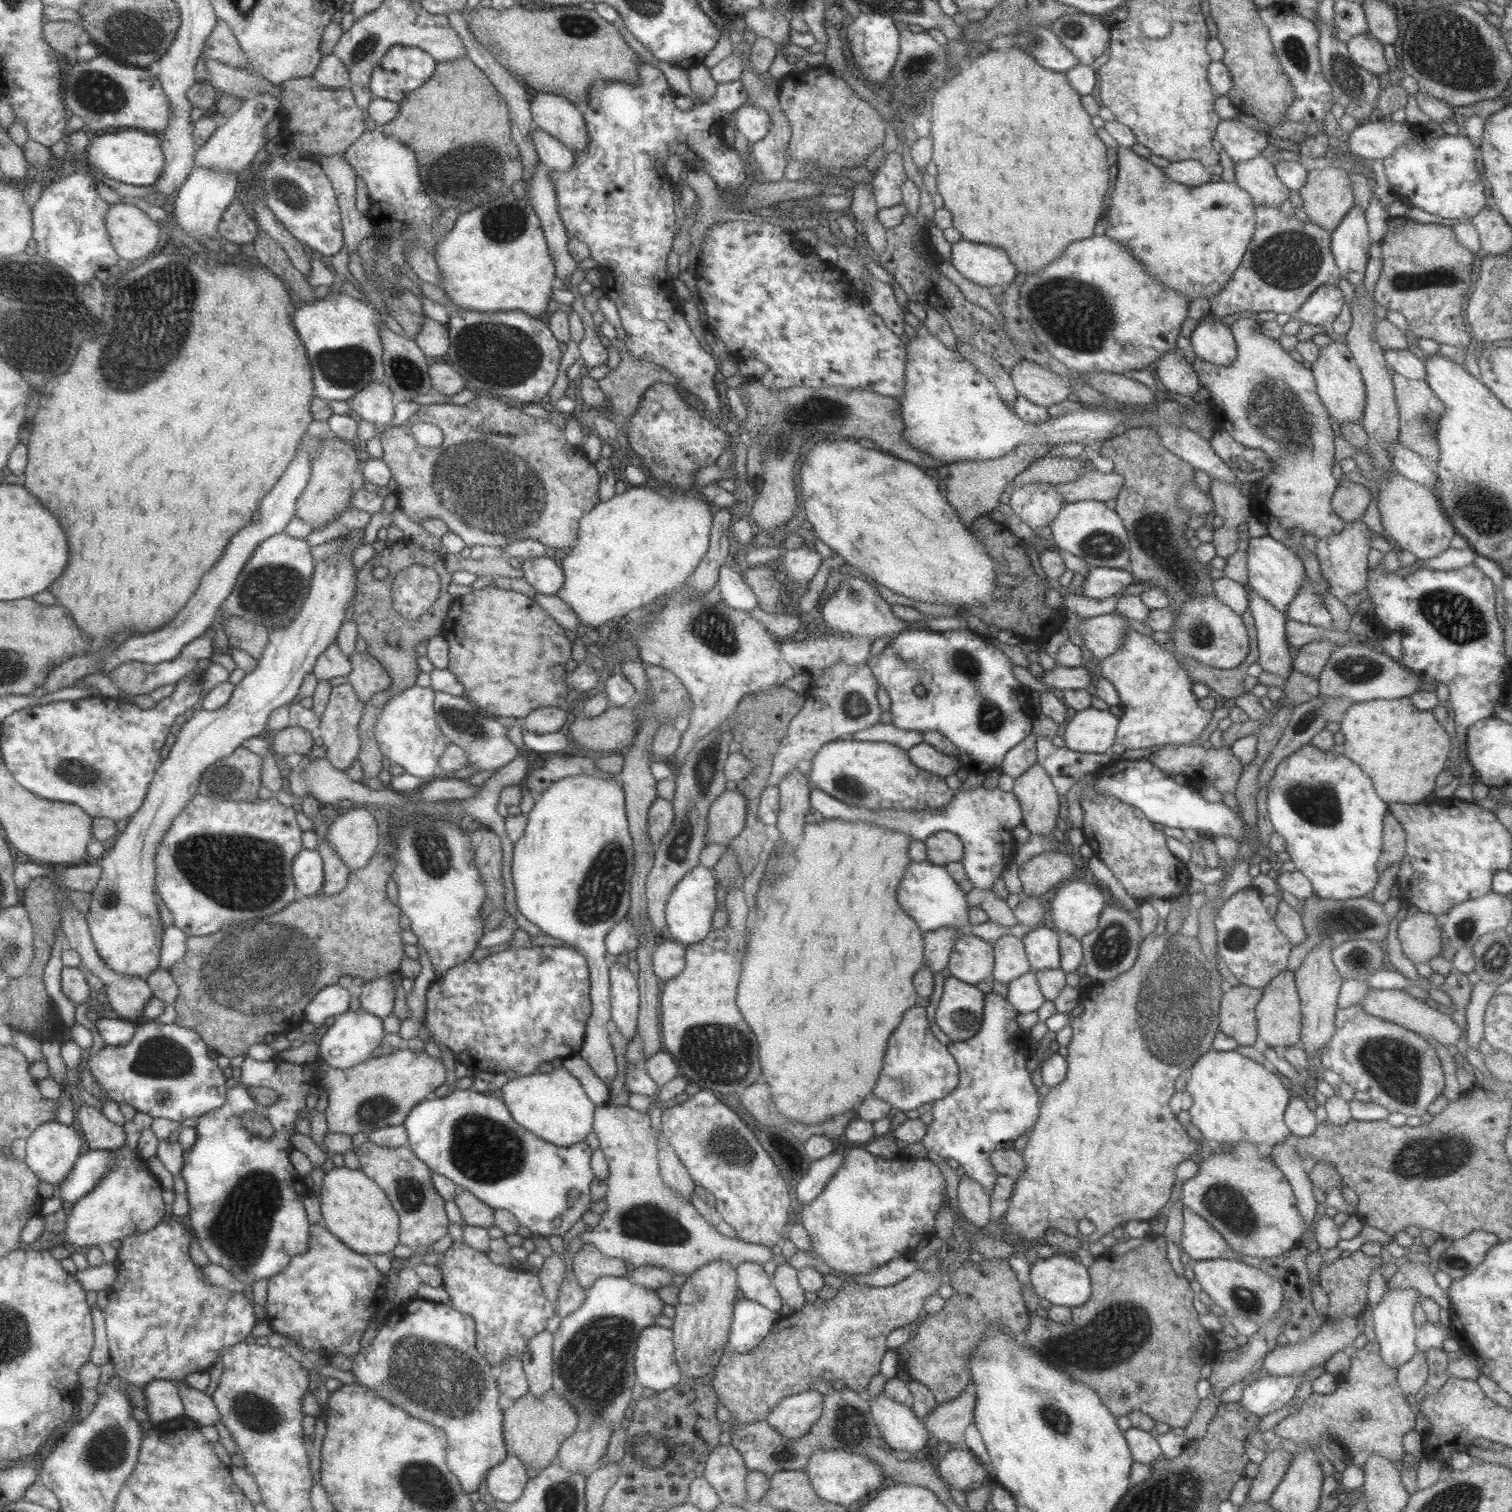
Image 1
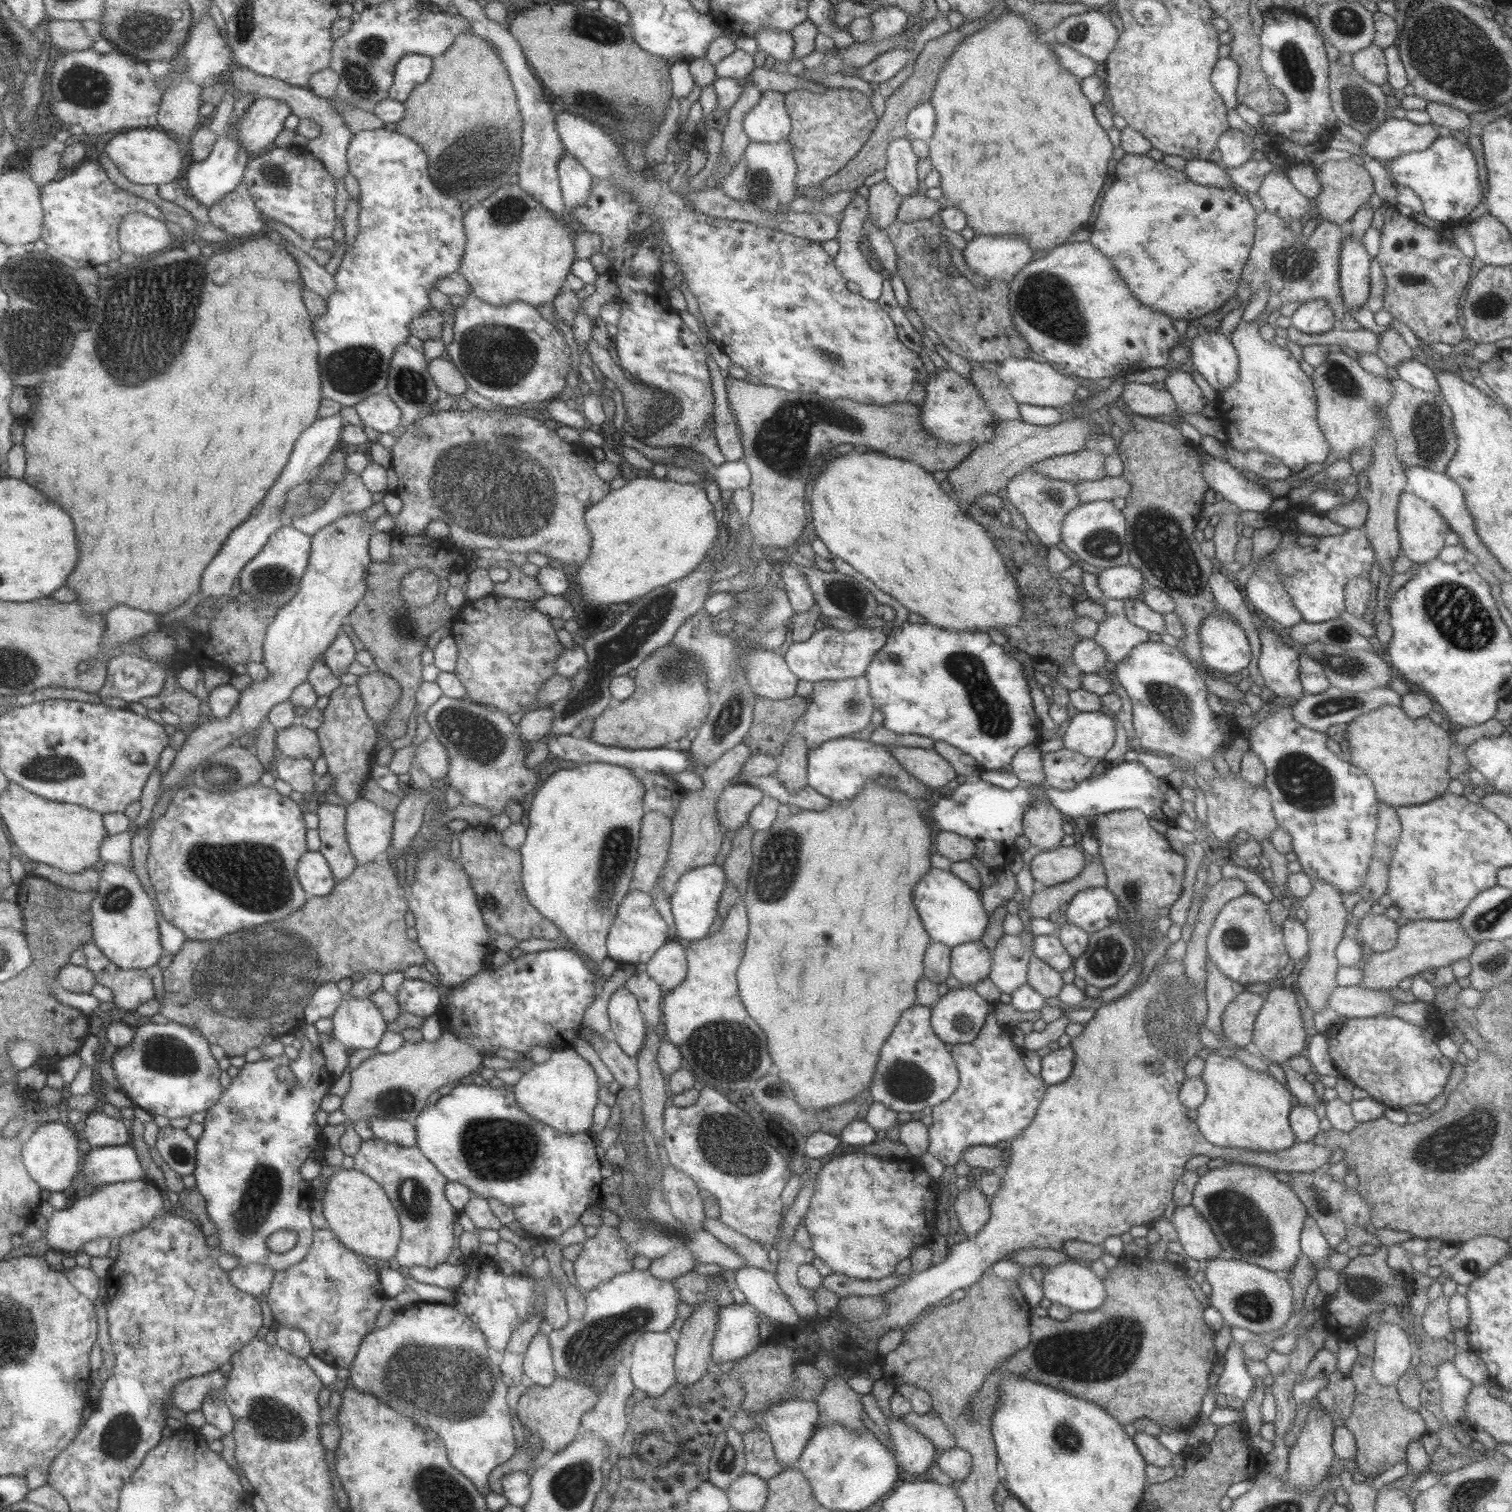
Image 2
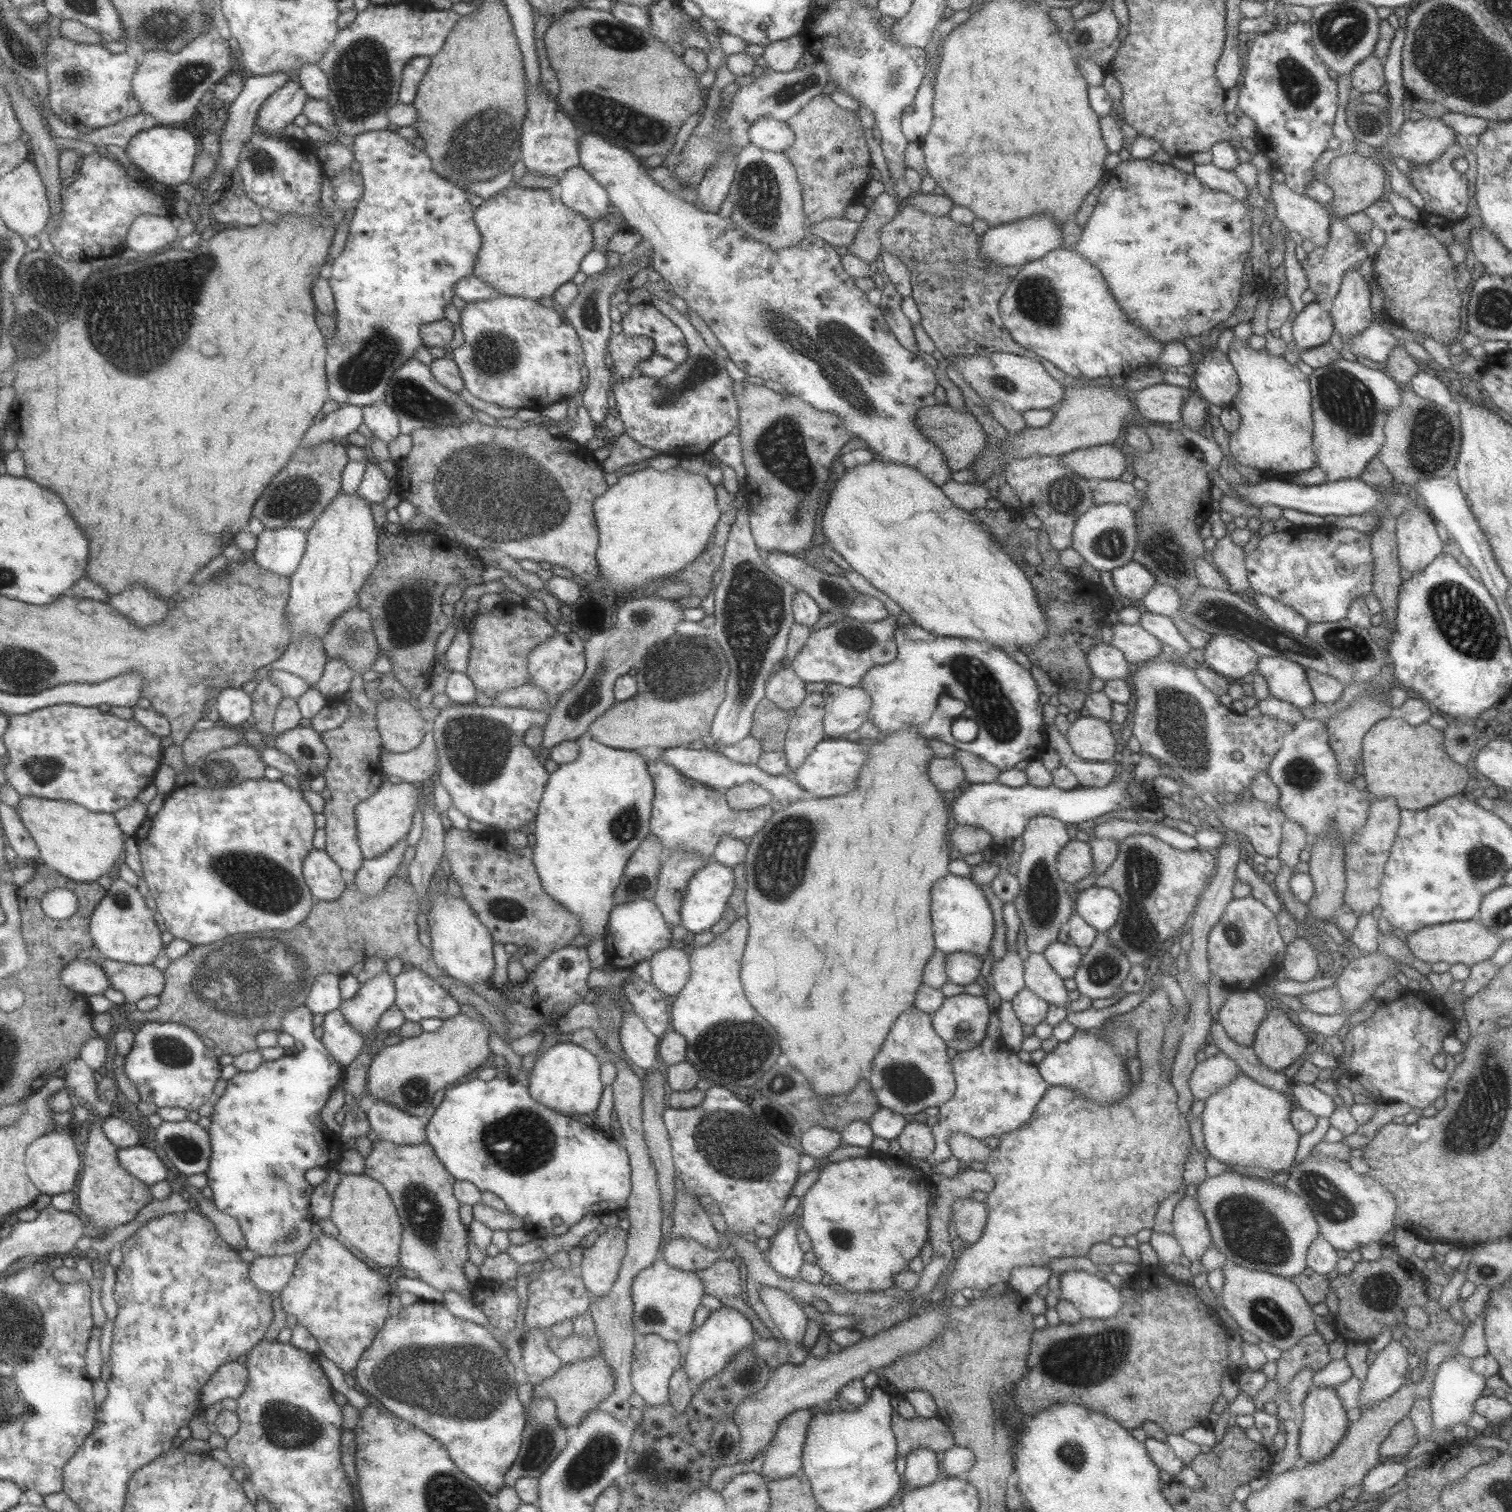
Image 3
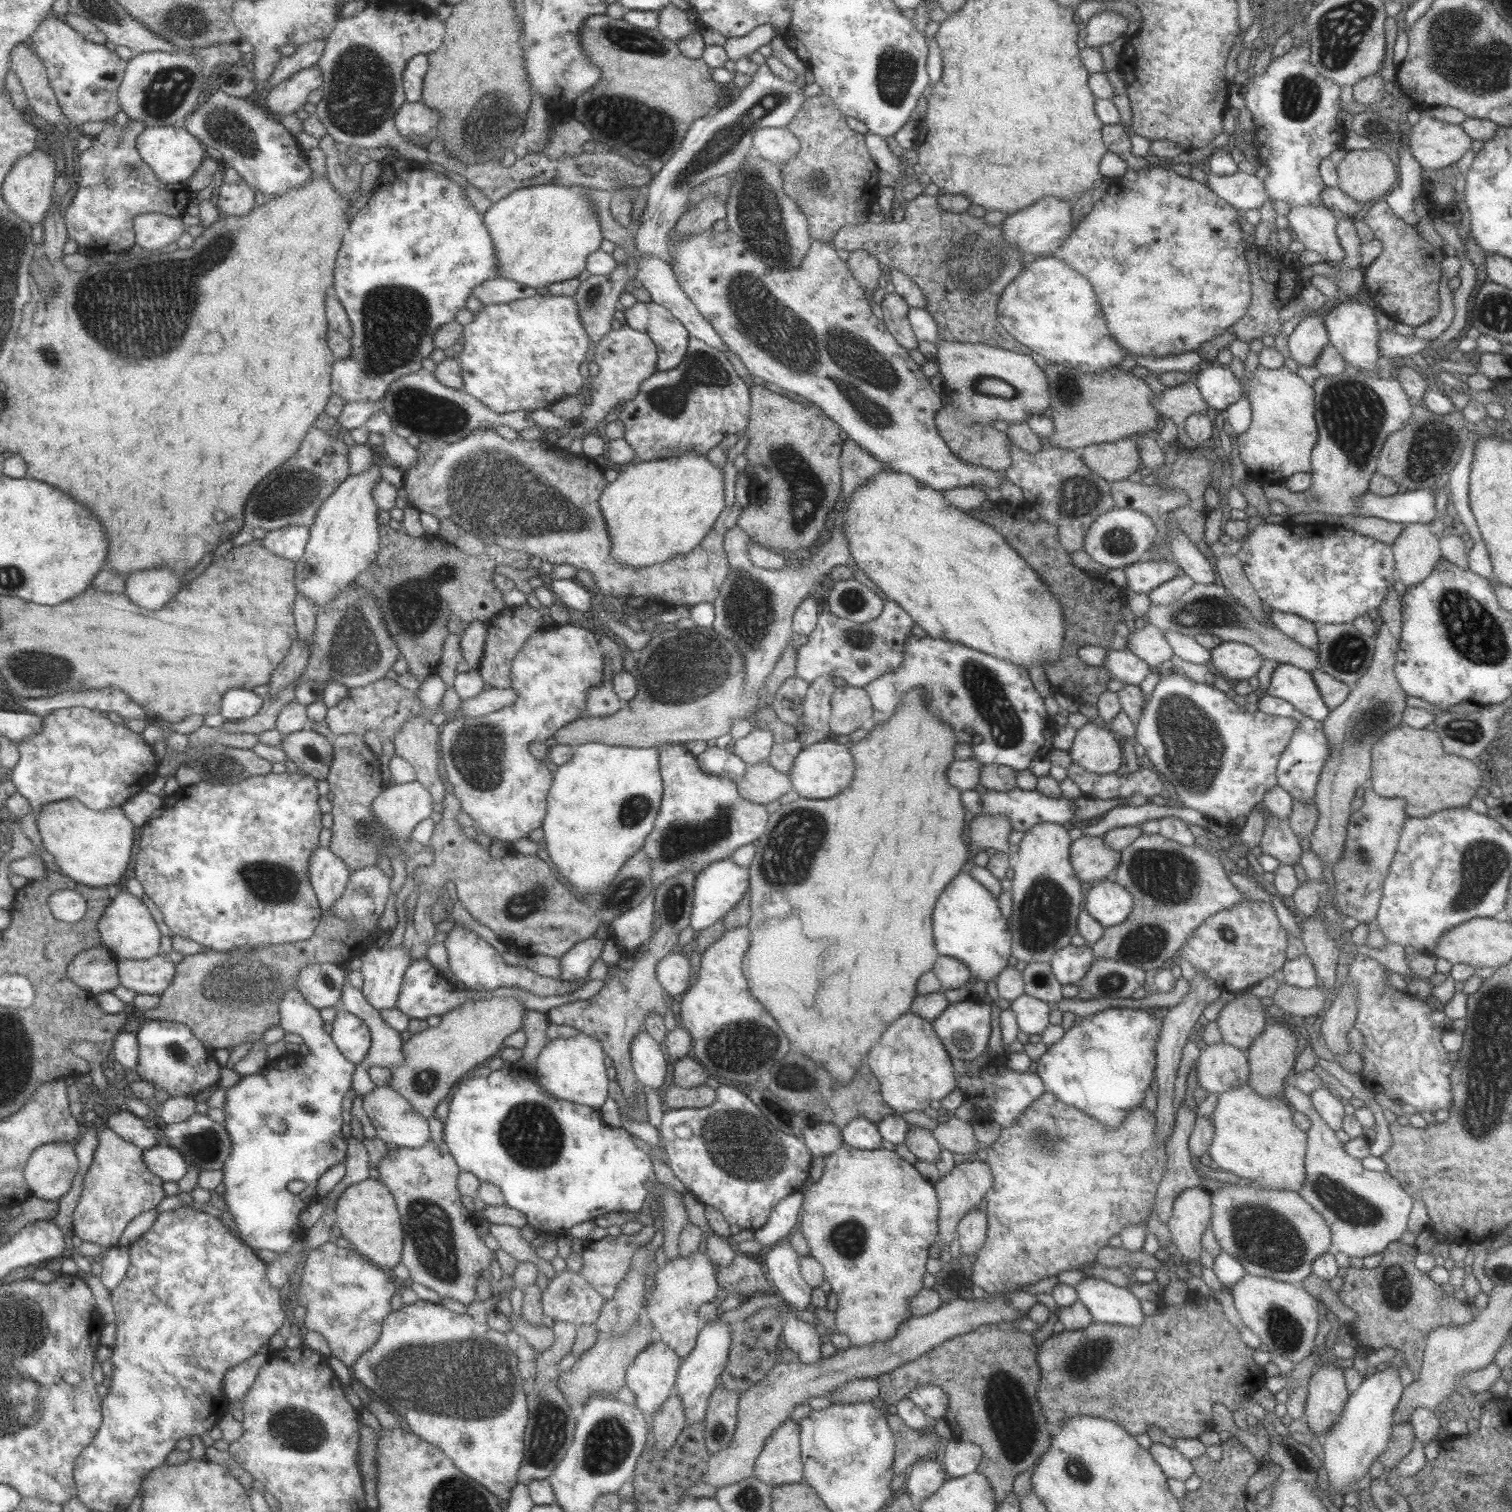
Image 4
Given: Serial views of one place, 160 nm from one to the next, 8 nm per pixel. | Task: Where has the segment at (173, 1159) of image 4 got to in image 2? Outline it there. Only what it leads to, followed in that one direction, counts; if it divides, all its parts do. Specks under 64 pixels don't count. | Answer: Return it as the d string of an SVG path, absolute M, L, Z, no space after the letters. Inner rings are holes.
M133 1144L92 1148L83 1167L86 1184L92 1186L149 1180Z

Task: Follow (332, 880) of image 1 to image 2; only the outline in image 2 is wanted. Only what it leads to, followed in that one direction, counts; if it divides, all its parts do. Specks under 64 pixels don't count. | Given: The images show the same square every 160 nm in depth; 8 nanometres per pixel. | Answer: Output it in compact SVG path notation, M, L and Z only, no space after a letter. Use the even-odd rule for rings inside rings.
M321 800L316 812L319 816L317 831L322 841L319 851L329 861L336 881L340 882L350 876L358 865L348 845L348 837L346 837L347 808Z

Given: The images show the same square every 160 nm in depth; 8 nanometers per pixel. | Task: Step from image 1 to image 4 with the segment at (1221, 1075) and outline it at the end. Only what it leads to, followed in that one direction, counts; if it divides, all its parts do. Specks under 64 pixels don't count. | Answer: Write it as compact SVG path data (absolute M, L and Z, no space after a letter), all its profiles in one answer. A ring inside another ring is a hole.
M1248 1085L1220 1093L1211 1114L1214 1123L1214 1138L1209 1146L1211 1160L1220 1166L1220 1170L1234 1174L1239 1182L1265 1189L1300 1192L1306 1180L1307 1132L1294 1125L1293 1112L1283 1098L1258 1096Z

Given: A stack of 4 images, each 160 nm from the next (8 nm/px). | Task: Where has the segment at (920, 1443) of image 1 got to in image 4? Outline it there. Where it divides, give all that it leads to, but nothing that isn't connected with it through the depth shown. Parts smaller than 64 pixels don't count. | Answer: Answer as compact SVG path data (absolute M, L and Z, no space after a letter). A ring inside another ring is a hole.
M919 1458L908 1470L903 1490L908 1490L920 1499L928 1498L941 1488L948 1476L940 1460Z

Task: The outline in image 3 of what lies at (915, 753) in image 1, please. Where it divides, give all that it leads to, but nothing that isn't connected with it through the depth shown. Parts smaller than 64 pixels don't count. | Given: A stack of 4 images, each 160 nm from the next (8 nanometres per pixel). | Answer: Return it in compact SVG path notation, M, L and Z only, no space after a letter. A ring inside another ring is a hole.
M932 757L927 764L931 783L941 792L953 791L965 779L964 769L952 757Z

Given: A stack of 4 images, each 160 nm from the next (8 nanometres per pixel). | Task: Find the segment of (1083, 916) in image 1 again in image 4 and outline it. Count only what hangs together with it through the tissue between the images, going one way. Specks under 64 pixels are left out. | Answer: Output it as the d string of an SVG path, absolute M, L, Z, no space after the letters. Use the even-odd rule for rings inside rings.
M1110 879L1100 880L1098 885L1088 888L1087 893L1085 911L1104 927L1124 922L1134 904L1130 892Z

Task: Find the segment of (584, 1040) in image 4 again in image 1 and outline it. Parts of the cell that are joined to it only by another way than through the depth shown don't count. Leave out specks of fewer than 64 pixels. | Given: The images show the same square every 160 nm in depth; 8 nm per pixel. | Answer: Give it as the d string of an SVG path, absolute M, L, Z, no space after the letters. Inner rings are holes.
M565 1066L554 1068L546 1074L535 1073L530 1076L516 1077L500 1089L504 1105L512 1118L524 1129L542 1140L568 1148L586 1140L593 1131L593 1117L596 1106L588 1098L580 1081L570 1075Z

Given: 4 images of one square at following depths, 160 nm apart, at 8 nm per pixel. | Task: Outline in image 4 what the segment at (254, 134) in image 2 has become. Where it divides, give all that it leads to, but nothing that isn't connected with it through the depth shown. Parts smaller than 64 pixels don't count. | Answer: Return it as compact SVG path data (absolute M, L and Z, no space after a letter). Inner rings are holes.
M320 67L306 68L278 84L262 102L273 116L286 117L303 109L309 96L322 87L324 80Z

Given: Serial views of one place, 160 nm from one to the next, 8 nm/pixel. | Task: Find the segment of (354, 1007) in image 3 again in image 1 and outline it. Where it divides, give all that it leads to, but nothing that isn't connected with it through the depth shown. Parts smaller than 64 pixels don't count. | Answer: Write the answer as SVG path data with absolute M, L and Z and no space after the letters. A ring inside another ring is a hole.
M360 1008L358 1011L347 1010L335 1017L334 1024L329 1027L320 1042L320 1058L334 1068L348 1070L369 1059L376 1048L381 1047L384 1037L383 1019Z

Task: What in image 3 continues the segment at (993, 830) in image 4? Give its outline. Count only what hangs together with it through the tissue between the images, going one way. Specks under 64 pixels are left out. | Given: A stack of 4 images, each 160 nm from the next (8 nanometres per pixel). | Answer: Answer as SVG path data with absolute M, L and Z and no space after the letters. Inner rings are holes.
M959 825L952 830L949 844L957 857L963 857L969 852L982 853L986 848L994 847L992 835L984 829Z

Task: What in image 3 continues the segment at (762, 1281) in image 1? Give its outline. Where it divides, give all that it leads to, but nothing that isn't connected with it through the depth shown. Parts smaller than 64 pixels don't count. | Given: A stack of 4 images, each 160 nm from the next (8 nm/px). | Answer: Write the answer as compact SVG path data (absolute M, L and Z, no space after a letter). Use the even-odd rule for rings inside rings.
M762 1287L759 1290L760 1300L769 1310L774 1323L790 1343L802 1344L808 1319L801 1303L792 1299L788 1293L779 1288Z

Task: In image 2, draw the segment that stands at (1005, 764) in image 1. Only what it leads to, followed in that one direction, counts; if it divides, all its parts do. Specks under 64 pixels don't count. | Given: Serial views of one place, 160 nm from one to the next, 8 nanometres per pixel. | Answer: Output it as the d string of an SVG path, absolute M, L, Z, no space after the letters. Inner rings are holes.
M1036 740L1019 748L1011 760L1012 773L1016 774L1023 784L1044 782L1045 772L1039 743Z

